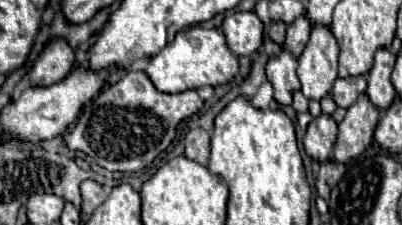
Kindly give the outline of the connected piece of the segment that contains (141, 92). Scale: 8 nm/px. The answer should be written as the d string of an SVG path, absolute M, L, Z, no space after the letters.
M127 70L125 76L93 98L81 112L73 132L65 134L69 150L81 150L105 170L135 172L149 166L175 138L177 124L199 112L203 100L195 90L179 94L159 92L141 70Z

